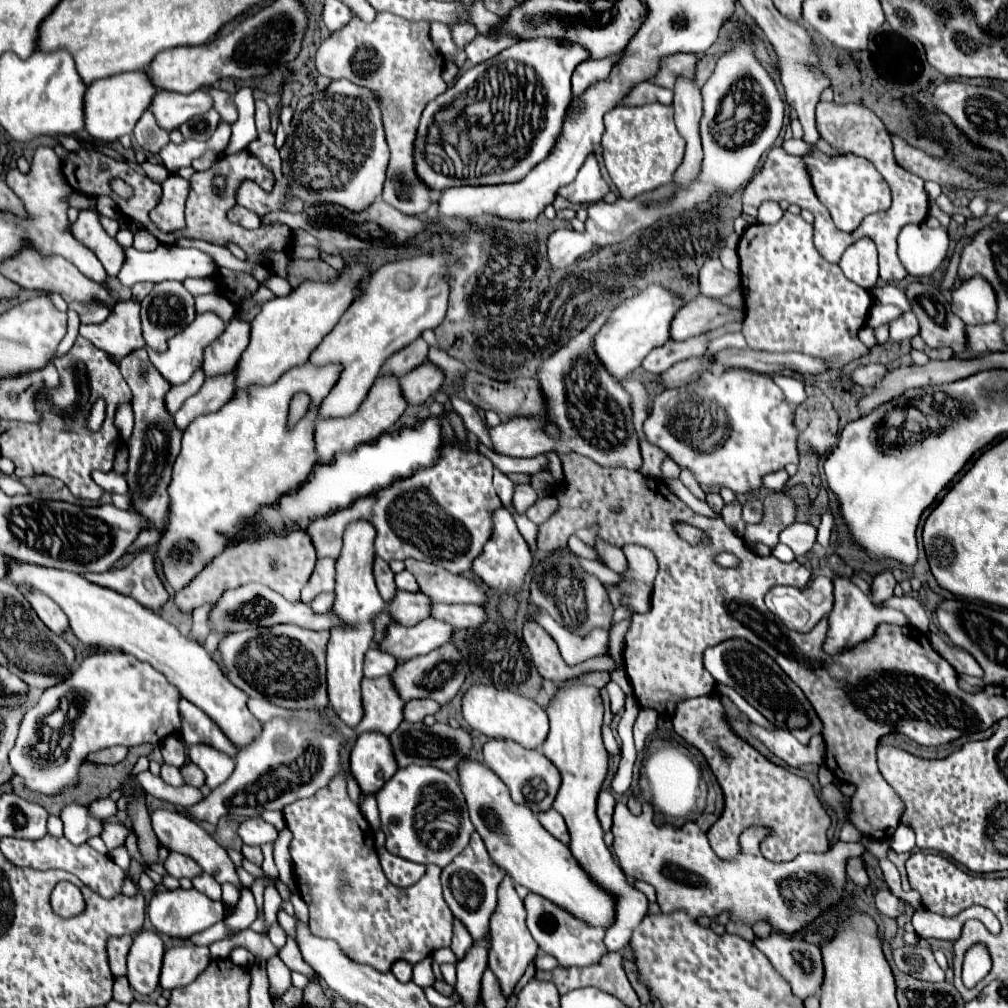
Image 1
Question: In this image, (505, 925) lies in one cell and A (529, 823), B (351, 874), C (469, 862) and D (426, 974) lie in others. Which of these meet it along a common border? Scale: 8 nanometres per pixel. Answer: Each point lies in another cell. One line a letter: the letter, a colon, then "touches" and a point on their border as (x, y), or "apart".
A: touches (511, 878)
B: apart
C: touches (495, 907)
D: apart

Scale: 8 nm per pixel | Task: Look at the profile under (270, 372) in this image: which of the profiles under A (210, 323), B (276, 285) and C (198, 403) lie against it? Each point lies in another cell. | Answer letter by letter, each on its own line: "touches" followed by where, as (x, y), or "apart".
A: apart
B: touches (284, 295)
C: touches (233, 382)

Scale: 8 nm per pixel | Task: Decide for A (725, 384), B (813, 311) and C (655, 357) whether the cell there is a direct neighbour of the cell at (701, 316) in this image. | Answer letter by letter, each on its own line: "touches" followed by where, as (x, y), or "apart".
A: apart
B: touches (744, 313)
C: touches (691, 337)

